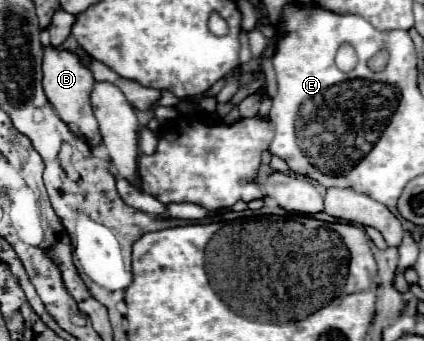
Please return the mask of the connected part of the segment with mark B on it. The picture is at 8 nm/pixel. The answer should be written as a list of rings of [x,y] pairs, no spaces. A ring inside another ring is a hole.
[[[48,45],[44,51],[42,71],[44,71],[44,81],[42,81],[44,93],[46,93],[48,101],[56,107],[62,121],[76,123],[80,127],[80,133],[88,139],[88,143],[98,145],[102,139],[98,133],[98,121],[90,107],[90,91],[94,85],[94,77],[92,77],[92,71],[82,63],[80,55],[68,51],[68,49],[56,49],[56,47]]]

